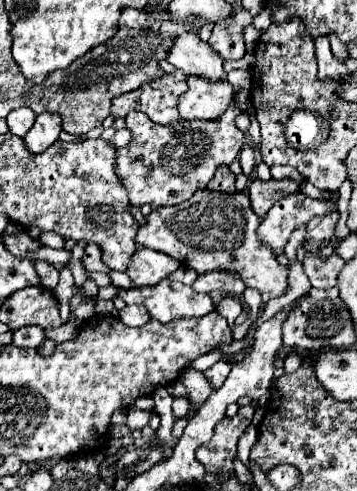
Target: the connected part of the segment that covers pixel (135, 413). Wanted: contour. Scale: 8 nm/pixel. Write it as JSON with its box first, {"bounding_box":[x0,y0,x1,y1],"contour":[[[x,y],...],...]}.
{"bounding_box":[126,409,156,431],"contour":[[[130,409],[130,411],[128,411],[128,421],[126,421],[126,425],[128,425],[132,431],[136,431],[136,429],[142,429],[142,427],[146,427],[146,425],[148,425],[148,421],[150,421],[150,417],[152,417],[154,413],[156,413],[156,411]]]}

